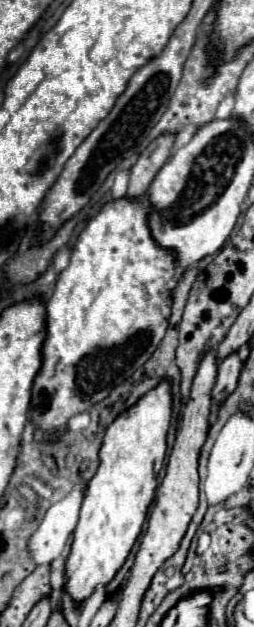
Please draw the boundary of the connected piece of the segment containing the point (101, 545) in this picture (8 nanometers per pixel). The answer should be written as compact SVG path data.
M161 380L155 388L143 394L133 406L121 412L107 428L99 450L99 468L89 480L79 524L73 532L71 554L65 566L65 590L77 600L93 594L97 584L109 584L129 556L147 510L155 498L157 474L167 452L167 432L171 426L173 396L171 382Z

